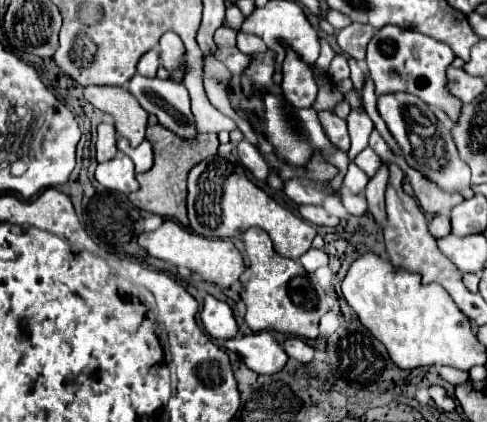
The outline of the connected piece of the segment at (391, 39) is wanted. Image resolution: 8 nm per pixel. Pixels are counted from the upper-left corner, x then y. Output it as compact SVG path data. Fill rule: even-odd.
M383 26L369 42L367 46L367 58L365 64L369 68L369 74L375 82L375 92L387 94L387 92L411 92L419 96L429 106L439 106L449 114L449 118L455 122L459 118L461 106L459 100L453 100L453 96L447 96L445 84L445 70L455 58L453 50L431 36L423 36L421 32L399 28L399 26Z

